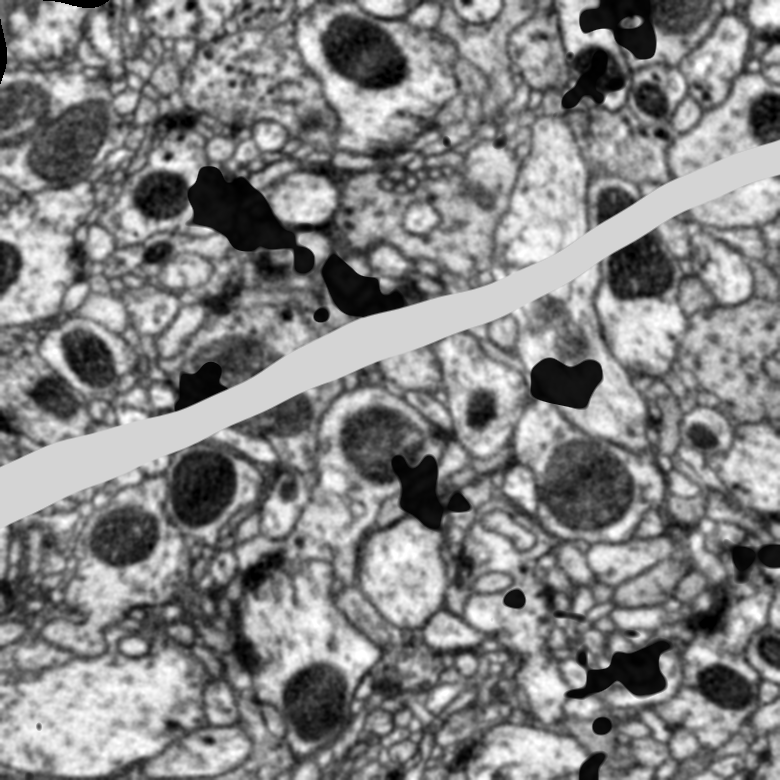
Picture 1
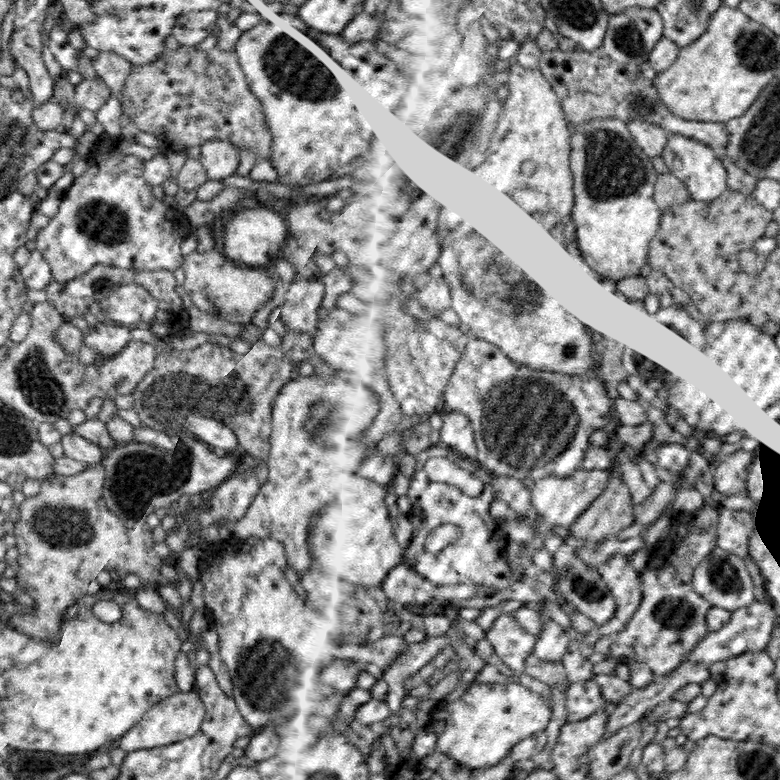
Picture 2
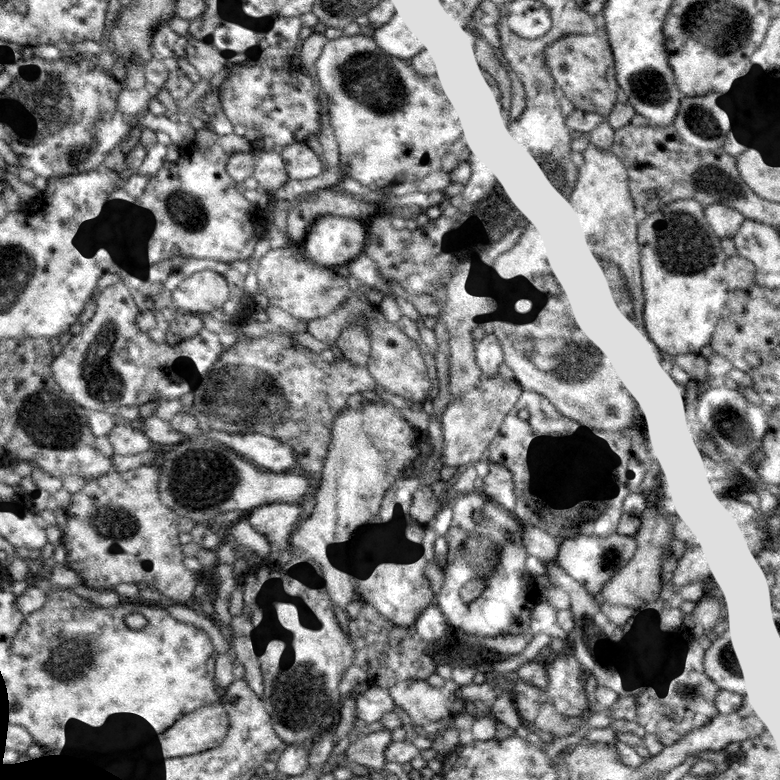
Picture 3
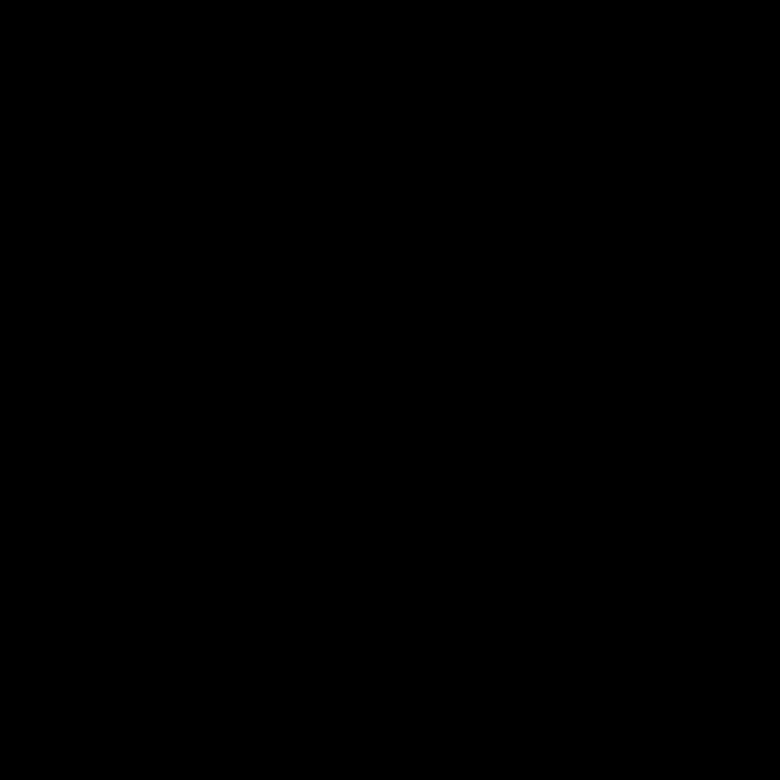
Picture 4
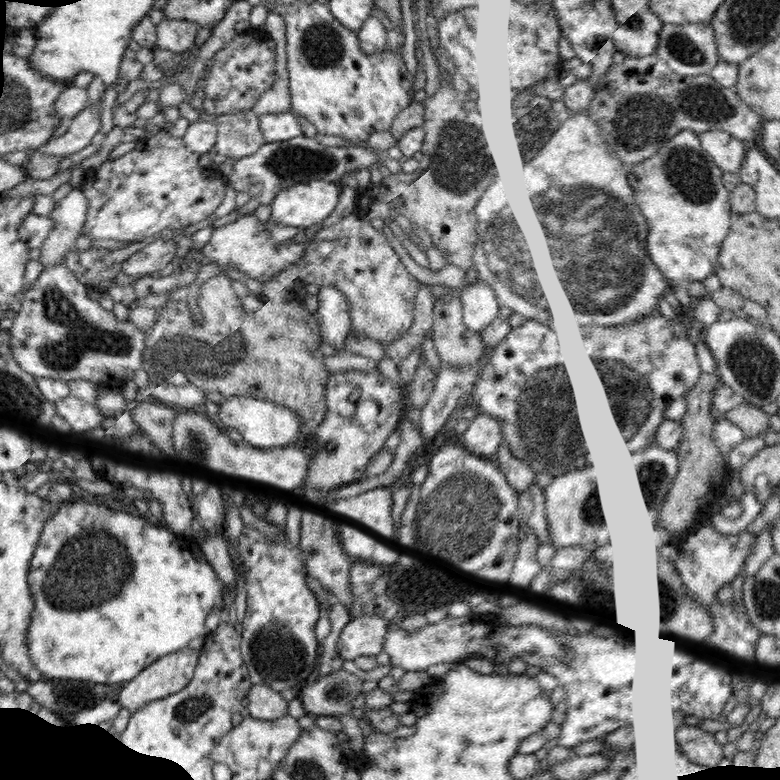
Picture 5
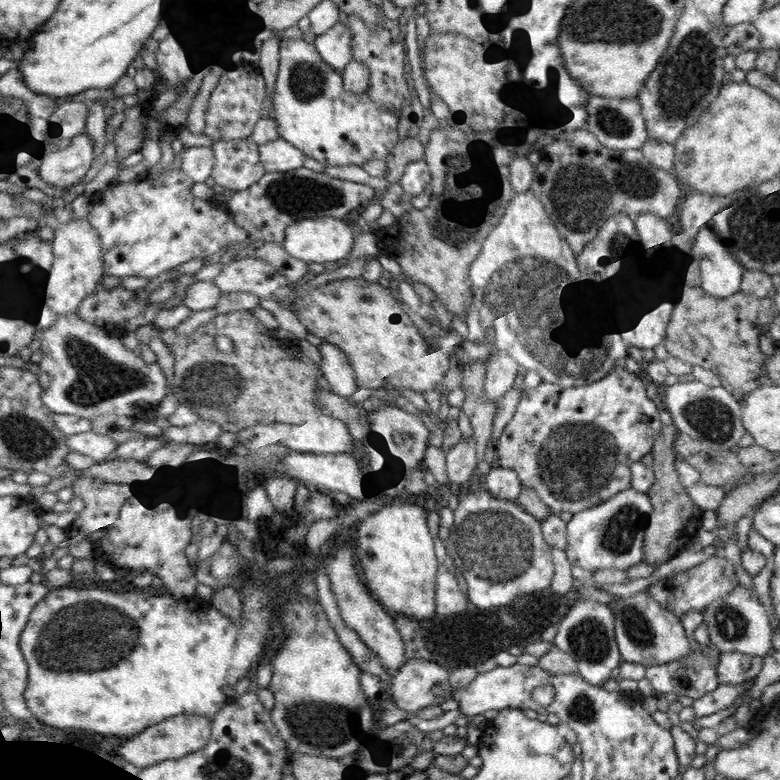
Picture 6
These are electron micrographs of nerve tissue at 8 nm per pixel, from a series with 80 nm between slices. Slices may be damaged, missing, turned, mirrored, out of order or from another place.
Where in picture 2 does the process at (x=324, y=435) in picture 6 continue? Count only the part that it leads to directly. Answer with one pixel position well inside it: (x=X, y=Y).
(x=207, y=430)

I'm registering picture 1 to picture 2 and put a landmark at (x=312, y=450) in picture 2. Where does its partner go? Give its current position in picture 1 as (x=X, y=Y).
(x=361, y=466)

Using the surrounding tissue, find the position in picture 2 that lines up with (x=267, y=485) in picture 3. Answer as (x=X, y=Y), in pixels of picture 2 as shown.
(x=220, y=466)

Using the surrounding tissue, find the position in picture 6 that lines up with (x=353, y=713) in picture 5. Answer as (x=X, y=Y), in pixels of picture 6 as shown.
(x=421, y=762)

